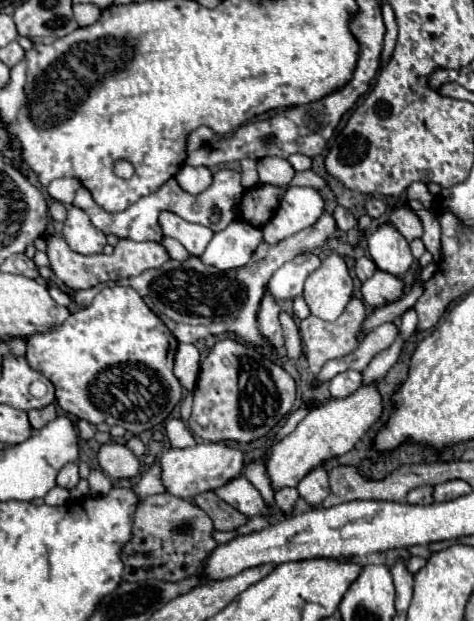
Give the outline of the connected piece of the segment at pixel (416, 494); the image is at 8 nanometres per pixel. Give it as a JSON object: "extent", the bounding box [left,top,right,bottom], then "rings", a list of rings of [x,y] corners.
{"extent":[406,487,432,505],"rings":[[[432,487],[412,489],[406,495],[406,503],[412,503],[412,505],[430,505],[432,503]]]}

